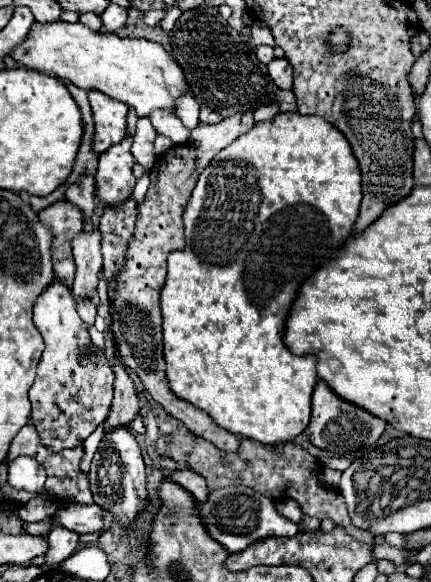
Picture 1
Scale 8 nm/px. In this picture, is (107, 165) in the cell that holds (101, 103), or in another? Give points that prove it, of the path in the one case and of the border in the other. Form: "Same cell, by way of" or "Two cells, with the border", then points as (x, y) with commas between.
Two cells, with the border (96, 158), (110, 148), (110, 146), (121, 142), (122, 138), (126, 136), (126, 116), (129, 109)

